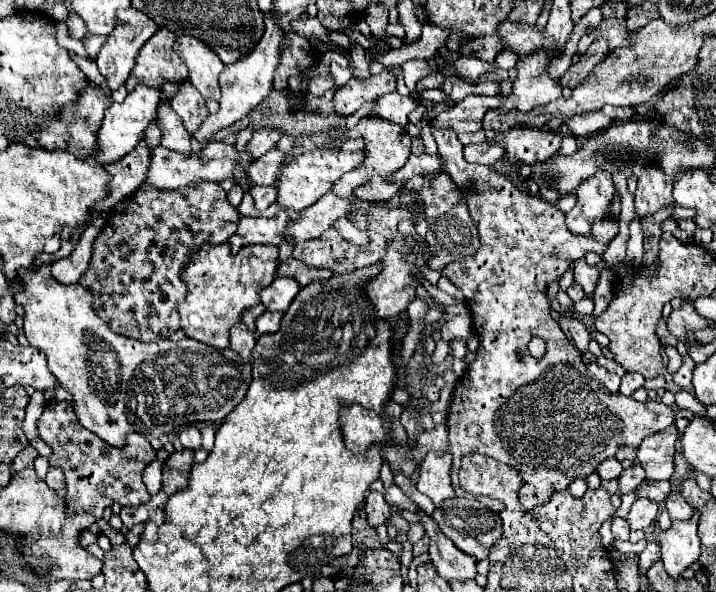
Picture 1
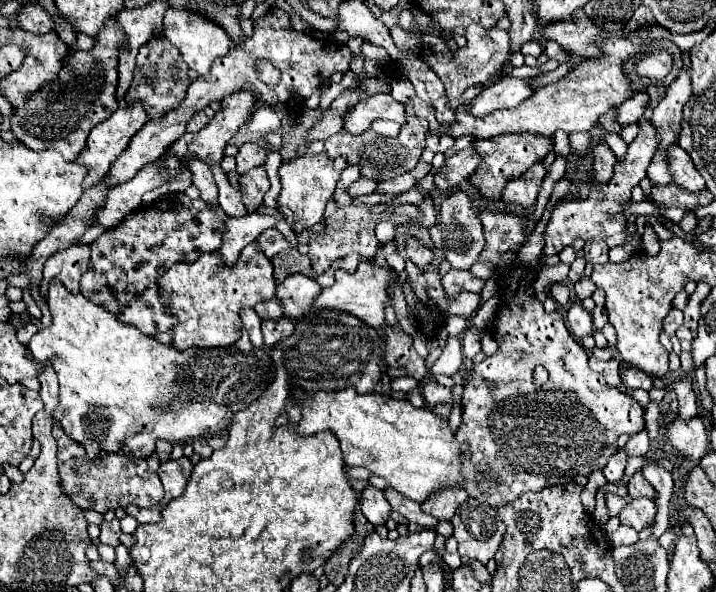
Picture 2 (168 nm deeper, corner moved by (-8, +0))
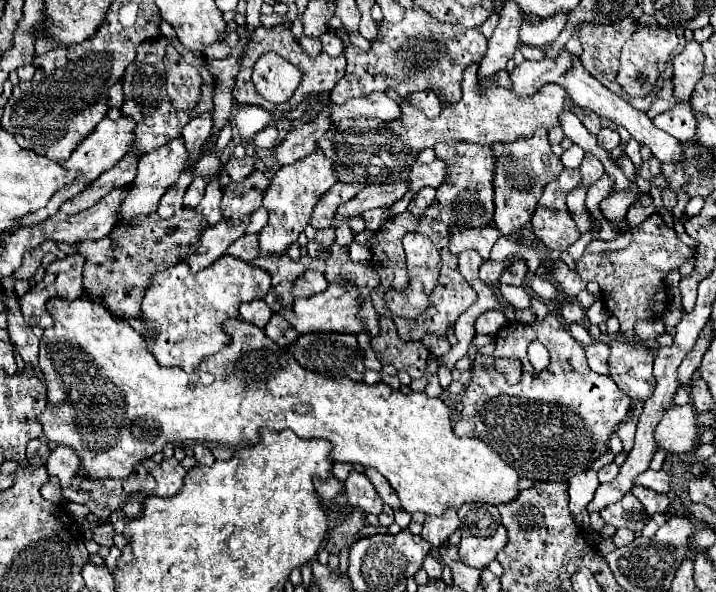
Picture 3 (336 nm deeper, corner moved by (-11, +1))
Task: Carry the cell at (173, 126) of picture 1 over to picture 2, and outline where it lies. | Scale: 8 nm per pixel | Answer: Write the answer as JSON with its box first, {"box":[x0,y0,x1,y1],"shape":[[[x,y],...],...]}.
{"box":[185,158,217,204],"shape":[[[185,158],[185,166],[191,172],[193,184],[199,188],[201,198],[205,202],[217,204],[217,184],[215,184],[213,174],[211,174],[209,166],[205,164],[205,160],[201,160],[201,158]]]}

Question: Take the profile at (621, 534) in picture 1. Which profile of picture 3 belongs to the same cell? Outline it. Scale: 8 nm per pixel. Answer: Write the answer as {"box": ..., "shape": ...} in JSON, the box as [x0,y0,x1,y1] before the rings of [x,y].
{"box":[612,527,634,547],"shape":[[[622,527],[622,529],[616,529],[612,541],[614,541],[616,547],[624,547],[624,545],[628,545],[628,543],[634,541],[634,531],[628,531],[628,529],[624,529],[624,527]]]}

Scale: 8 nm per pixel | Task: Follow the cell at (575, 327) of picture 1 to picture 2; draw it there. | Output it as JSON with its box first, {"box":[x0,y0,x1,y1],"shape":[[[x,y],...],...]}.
{"box":[567,304,593,338],"shape":[[[573,304],[569,308],[567,324],[569,324],[569,330],[575,338],[583,338],[583,336],[593,334],[593,318],[581,304]]]}

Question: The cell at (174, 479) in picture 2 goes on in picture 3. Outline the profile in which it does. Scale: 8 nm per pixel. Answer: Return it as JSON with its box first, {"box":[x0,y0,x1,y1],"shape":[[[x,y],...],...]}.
{"box":[152,457,186,497],"shape":[[[172,457],[164,459],[162,463],[154,463],[152,475],[156,479],[156,489],[152,493],[158,497],[172,497],[182,489],[182,479],[186,475],[186,469]]]}

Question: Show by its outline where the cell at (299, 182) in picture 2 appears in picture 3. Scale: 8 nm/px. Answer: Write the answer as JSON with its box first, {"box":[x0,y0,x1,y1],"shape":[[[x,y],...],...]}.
{"box":[258,149,336,255],"shape":[[[316,149],[312,155],[306,155],[304,159],[280,167],[268,189],[264,189],[262,197],[262,207],[268,211],[268,223],[266,227],[258,233],[258,247],[262,255],[282,255],[286,249],[296,243],[298,235],[304,231],[312,217],[314,205],[320,201],[320,197],[336,183],[336,173],[332,169],[332,161]]]}

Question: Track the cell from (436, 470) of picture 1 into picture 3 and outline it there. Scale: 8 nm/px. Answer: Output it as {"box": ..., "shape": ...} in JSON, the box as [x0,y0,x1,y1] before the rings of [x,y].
{"box":[420,509,460,547],"shape":[[[448,509],[442,517],[426,517],[420,537],[424,537],[428,543],[432,543],[432,547],[440,547],[448,541],[448,537],[458,527],[460,527],[460,521],[456,515],[456,509]]]}

